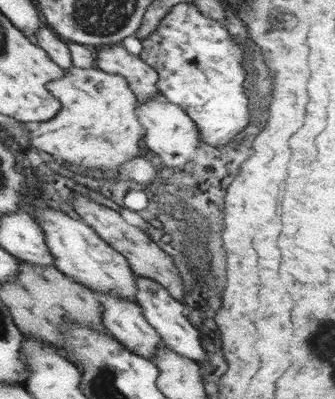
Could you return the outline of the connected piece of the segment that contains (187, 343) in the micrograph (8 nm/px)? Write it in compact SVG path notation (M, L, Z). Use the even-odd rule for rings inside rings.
M136 275L135 279L137 279L135 281L135 285L137 285L135 295L137 303L143 309L143 316L146 318L146 321L160 335L162 343L184 357L193 359L195 362L202 362L206 354L200 344L200 333L188 321L185 304L173 298L169 291L160 284L157 284L156 281L138 275Z

